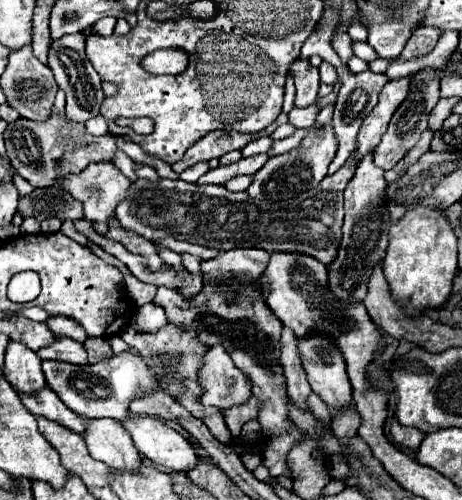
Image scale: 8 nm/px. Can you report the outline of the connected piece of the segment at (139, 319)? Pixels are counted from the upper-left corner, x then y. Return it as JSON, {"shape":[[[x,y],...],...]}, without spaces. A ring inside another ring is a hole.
{"shape":[[[148,303],[148,305],[138,307],[134,319],[136,319],[136,331],[146,331],[146,333],[154,333],[168,323],[164,309],[156,303]]]}

